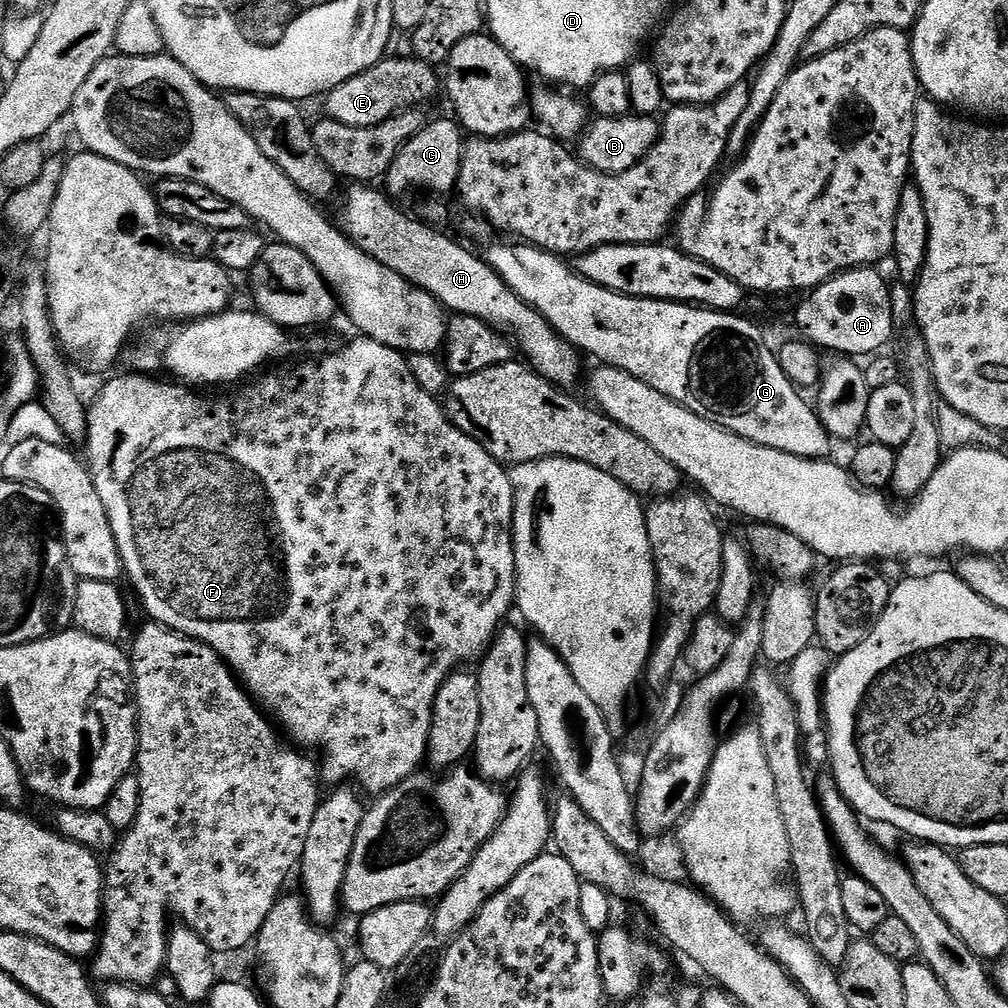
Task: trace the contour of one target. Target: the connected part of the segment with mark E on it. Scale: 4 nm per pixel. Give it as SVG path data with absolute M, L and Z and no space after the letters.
M385 58L379 60L374 66L370 66L362 74L342 82L331 92L323 97L323 115L334 122L342 122L346 126L378 126L386 122L390 117L397 116L401 110L420 108L428 104L436 96L436 91L441 91L442 80L436 77L437 69L426 63L425 60L409 58L409 60L391 60Z

